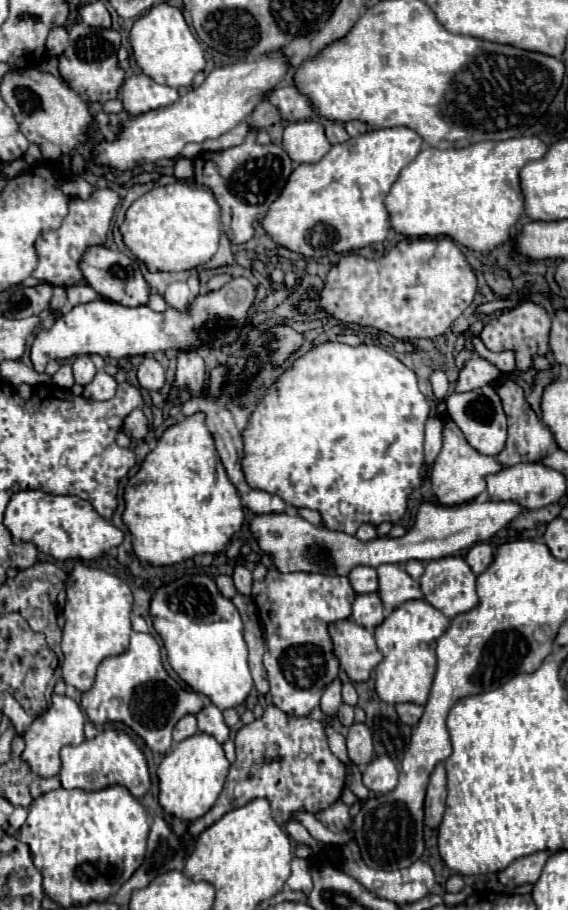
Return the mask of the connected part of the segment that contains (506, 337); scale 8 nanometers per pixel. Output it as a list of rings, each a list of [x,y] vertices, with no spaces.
[[[524,293],[518,299],[518,307],[510,309],[508,313],[502,313],[494,319],[488,319],[480,337],[490,351],[496,351],[496,353],[514,351],[516,353],[516,371],[528,371],[532,367],[532,357],[546,355],[550,349],[550,345],[548,345],[550,325],[552,325],[552,315],[548,315],[548,311],[542,305],[530,301],[530,297]]]

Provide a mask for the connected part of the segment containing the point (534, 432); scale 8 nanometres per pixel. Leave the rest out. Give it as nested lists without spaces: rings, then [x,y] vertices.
[[[502,373],[500,383],[496,385],[496,393],[502,399],[504,405],[504,413],[508,417],[508,441],[506,447],[502,449],[502,453],[498,453],[498,461],[502,465],[516,465],[516,463],[524,463],[524,461],[538,461],[542,457],[548,455],[550,447],[552,447],[552,433],[546,425],[542,425],[542,421],[536,417],[536,413],[532,411],[532,407],[526,401],[526,395],[522,391],[522,387],[512,379],[510,373]]]

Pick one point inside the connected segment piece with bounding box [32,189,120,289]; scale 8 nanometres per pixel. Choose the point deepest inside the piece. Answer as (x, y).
(87, 224)

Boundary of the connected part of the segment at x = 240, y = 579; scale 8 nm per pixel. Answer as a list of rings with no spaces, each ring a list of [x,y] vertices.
[[[238,563],[234,565],[232,579],[234,579],[234,585],[236,585],[238,593],[250,595],[250,591],[252,591],[252,573],[244,565],[238,565]]]

